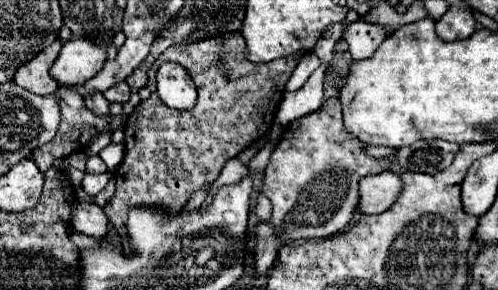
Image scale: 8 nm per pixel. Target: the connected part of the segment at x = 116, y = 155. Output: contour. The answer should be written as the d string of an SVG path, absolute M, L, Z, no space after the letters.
M110 142L106 148L100 150L98 156L108 164L108 168L110 168L110 172L112 172L112 170L116 170L116 166L122 162L124 144L114 144L114 142Z

